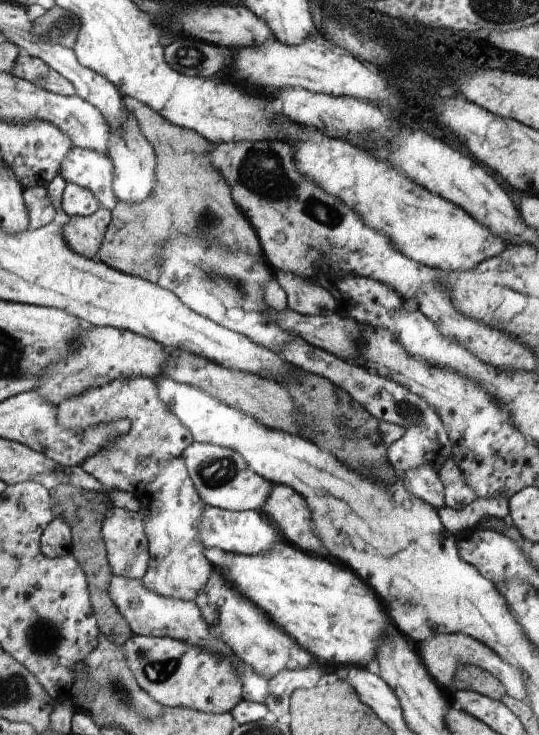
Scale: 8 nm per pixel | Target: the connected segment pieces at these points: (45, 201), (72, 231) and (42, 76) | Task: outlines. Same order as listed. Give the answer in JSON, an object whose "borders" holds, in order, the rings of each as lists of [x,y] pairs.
{"borders":[[[[46,186],[28,188],[24,190],[25,206],[29,210],[29,229],[38,230],[48,226],[56,216],[56,208],[50,199]]],[[[100,206],[94,214],[72,216],[65,226],[66,242],[78,254],[86,255],[86,258],[96,258],[106,228],[110,224],[110,211]]],[[[25,53],[20,54],[16,58],[13,70],[9,72],[56,94],[64,96],[75,94],[74,85],[38,57],[32,57]]]]}

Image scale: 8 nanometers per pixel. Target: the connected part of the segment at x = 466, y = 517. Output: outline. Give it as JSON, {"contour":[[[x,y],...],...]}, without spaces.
{"contour":[[[498,496],[495,499],[476,499],[468,503],[463,509],[454,510],[450,507],[442,507],[439,510],[441,522],[445,530],[452,535],[479,527],[484,518],[492,516],[505,520],[509,514],[509,498]]]}

